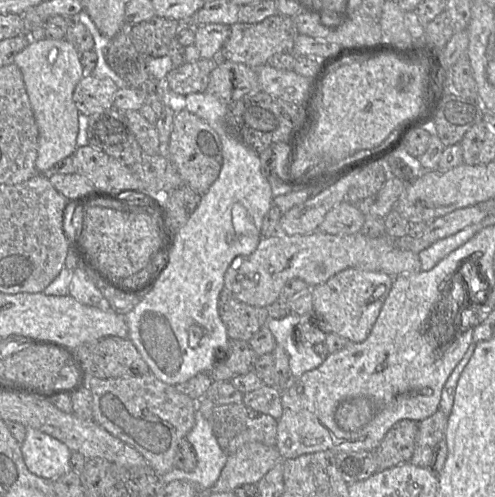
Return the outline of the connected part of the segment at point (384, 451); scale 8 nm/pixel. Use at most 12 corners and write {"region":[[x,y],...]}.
{"region":[[403,419],[375,449],[379,470],[409,462],[418,422]]}

